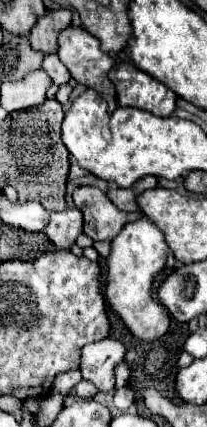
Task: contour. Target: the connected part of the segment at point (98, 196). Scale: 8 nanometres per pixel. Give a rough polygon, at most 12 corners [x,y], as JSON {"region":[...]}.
{"region":[[78,187],[84,233],[112,241],[142,211],[120,211],[98,187]]}

